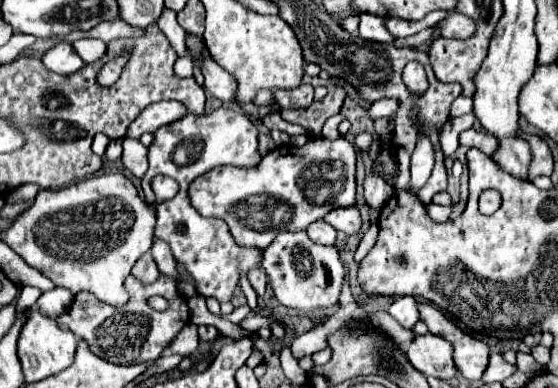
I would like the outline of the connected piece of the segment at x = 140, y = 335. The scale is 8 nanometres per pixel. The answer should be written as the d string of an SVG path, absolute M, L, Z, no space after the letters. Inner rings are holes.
M129 275L125 279L125 289L129 293L129 301L121 307L109 307L107 303L99 301L93 293L81 293L81 295L75 295L69 311L61 317L57 317L57 325L59 327L67 327L71 333L75 333L77 337L81 337L87 345L89 345L89 351L113 365L135 365L135 363L153 363L165 347L169 347L169 343L177 337L177 333L183 329L183 325L187 323L189 319L189 311L187 311L187 305L185 305L185 299L179 295L177 291L177 283L173 279L169 279L167 275L159 275L159 279L151 285L143 285L137 277ZM153 295L161 295L169 301L169 307L165 311L155 311L147 305L147 299L153 297Z

